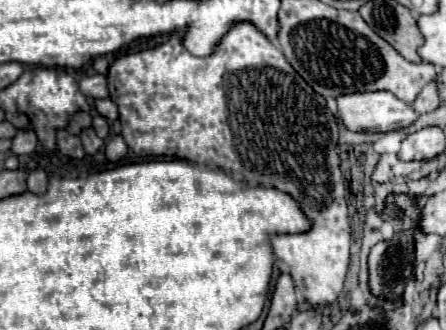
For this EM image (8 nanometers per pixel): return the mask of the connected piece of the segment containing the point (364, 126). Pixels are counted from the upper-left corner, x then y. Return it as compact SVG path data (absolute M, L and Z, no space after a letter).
M391 92L345 94L337 98L339 118L353 132L391 132L411 126L417 120L413 106Z

